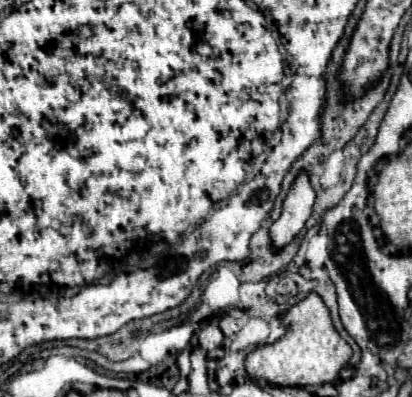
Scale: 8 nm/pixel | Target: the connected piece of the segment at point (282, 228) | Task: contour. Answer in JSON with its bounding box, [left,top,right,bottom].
[270,172,316,248]

